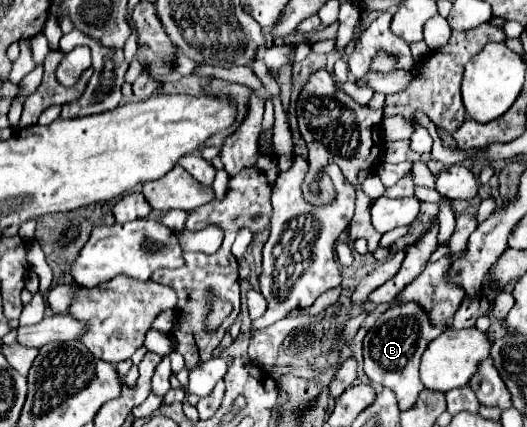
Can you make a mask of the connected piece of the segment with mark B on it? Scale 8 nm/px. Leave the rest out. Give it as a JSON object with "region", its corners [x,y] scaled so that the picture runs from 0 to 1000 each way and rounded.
{"region":[[[767,710],[759,719],[732,724],[710,766],[691,789],[691,874],[702,892],[740,906],[755,934],[759,963],[778,958],[786,948],[793,920],[805,911],[793,874],[793,855],[808,808],[831,789],[843,770],[816,761],[808,733],[789,710]]]}

